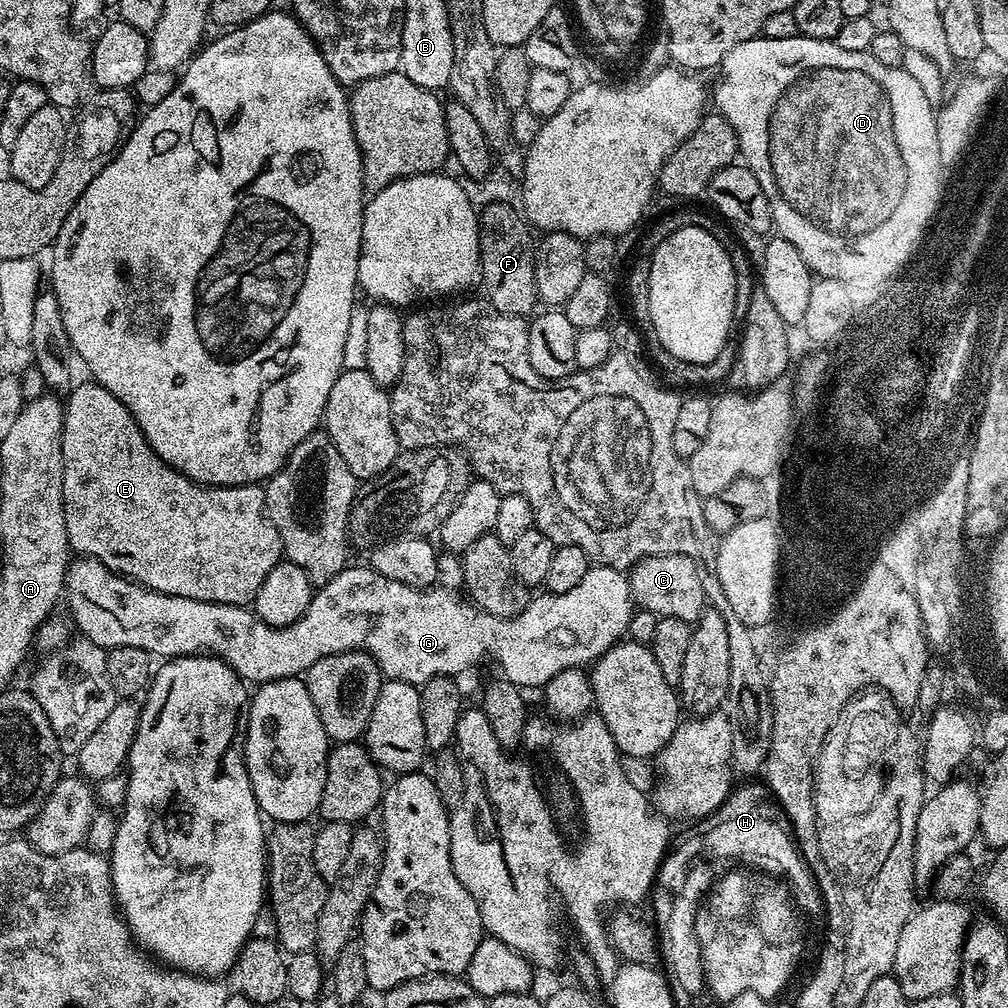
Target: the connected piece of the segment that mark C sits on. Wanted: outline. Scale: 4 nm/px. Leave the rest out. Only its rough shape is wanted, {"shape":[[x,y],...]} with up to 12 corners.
{"shape":[[648,556],[627,573],[632,599],[695,625],[705,611],[701,565]]}

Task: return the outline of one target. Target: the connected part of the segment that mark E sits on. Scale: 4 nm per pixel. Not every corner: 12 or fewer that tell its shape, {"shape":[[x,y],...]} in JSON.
{"shape":[[95,382],[63,401],[69,549],[251,605],[282,560],[260,484],[172,468]]}

